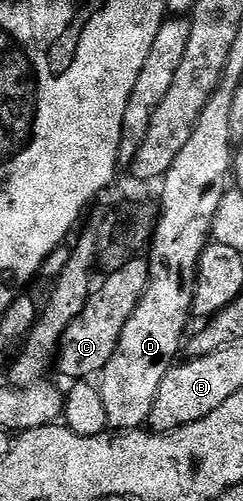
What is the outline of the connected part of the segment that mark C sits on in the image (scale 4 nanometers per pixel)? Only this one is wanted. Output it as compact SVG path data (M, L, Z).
M126 258L105 279L105 284L98 286L87 301L87 309L67 325L67 333L63 333L61 344L55 360L56 370L61 370L69 381L89 381L100 376L101 370L111 361L115 349L119 345L119 337L123 337L123 329L127 321L131 321L131 313L139 305L143 293L149 284L149 261Z

